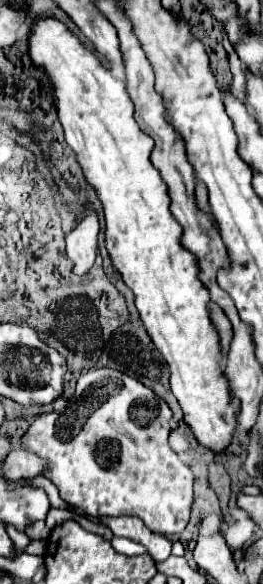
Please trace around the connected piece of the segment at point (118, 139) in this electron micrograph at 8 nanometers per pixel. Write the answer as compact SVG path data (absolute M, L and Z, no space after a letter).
M37 19L37 25L29 35L29 53L33 63L43 67L53 81L55 105L59 121L65 129L65 139L75 151L85 179L95 187L103 203L105 247L113 267L123 275L125 285L135 293L135 307L147 327L149 337L155 341L155 347L169 363L171 391L185 413L185 423L193 429L195 439L201 445L213 451L223 451L229 447L235 431L235 401L231 401L227 379L223 377L221 369L223 355L219 347L219 335L211 325L207 309L209 293L203 289L203 283L195 273L195 259L179 245L181 229L179 223L171 217L167 187L163 185L159 171L151 165L149 159L153 141L139 129L137 121L133 119L133 101L125 91L125 81L117 81L107 69L103 69L99 59L87 51L81 41L57 19Z

